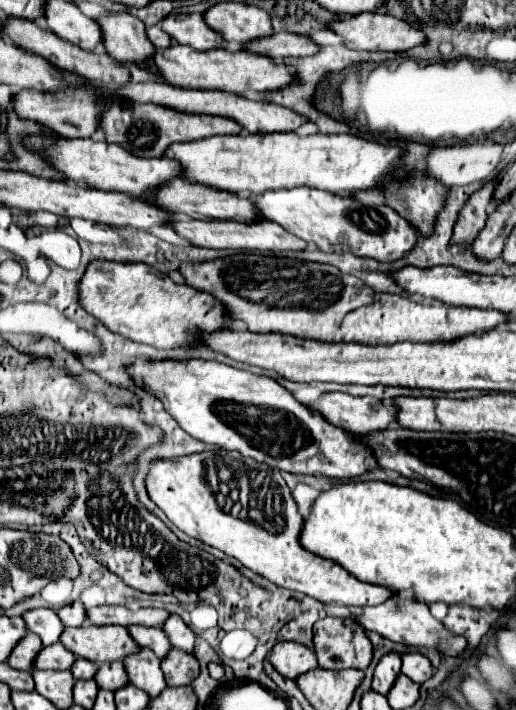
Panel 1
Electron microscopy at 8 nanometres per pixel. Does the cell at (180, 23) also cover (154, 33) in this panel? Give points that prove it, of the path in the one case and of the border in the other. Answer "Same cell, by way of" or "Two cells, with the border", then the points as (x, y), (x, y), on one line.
Two cells, with the border (160, 25), (163, 27), (163, 30), (165, 30), (165, 32), (169, 33), (169, 36), (171, 36), (173, 42)

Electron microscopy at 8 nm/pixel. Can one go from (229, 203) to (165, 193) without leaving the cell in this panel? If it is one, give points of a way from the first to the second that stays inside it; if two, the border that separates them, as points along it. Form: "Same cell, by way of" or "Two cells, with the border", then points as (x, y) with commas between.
Same cell, by way of (213, 200)

